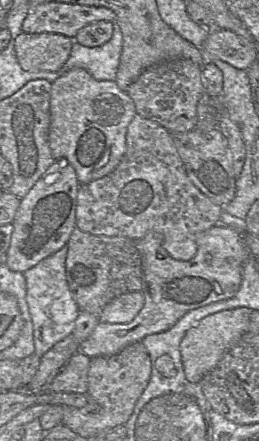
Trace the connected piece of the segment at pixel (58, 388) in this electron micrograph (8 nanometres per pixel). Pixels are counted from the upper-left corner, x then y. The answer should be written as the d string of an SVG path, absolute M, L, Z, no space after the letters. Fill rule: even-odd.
M81 352L75 353L55 376L47 391L86 394L90 360Z

